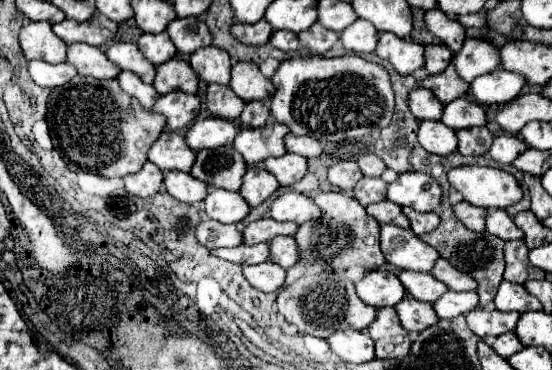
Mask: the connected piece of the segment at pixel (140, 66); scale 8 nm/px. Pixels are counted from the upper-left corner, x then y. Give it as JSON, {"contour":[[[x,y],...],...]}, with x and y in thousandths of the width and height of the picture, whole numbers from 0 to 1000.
{"contour":[[[210,114],[192,135],[192,151],[210,178],[217,178],[217,189],[246,195],[261,216],[261,227],[275,227],[283,184],[257,151],[243,114]]]}

